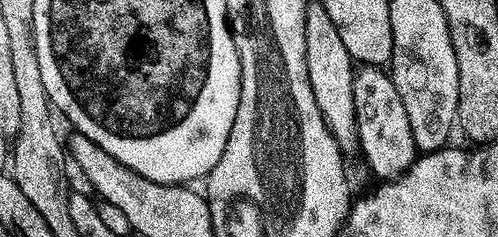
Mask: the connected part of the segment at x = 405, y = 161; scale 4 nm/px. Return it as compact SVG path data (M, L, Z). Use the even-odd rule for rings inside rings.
M361 67L353 75L352 85L354 86L354 114L356 115L358 138L360 139L358 145L359 155L364 155L364 160L368 163L369 170L377 176L377 181L395 180L413 164L418 155L414 135L410 130L409 119L406 118L405 107L402 106L398 90L395 89L391 75L383 67Z

